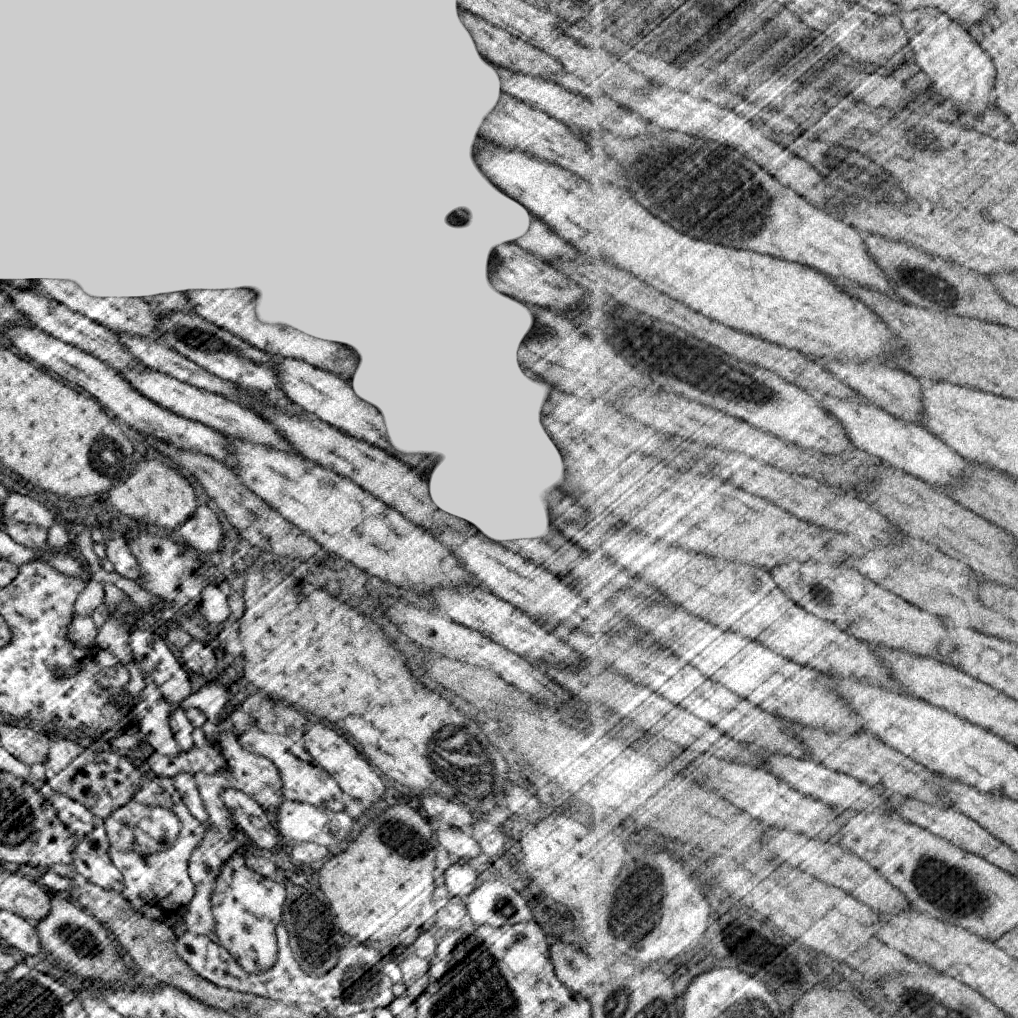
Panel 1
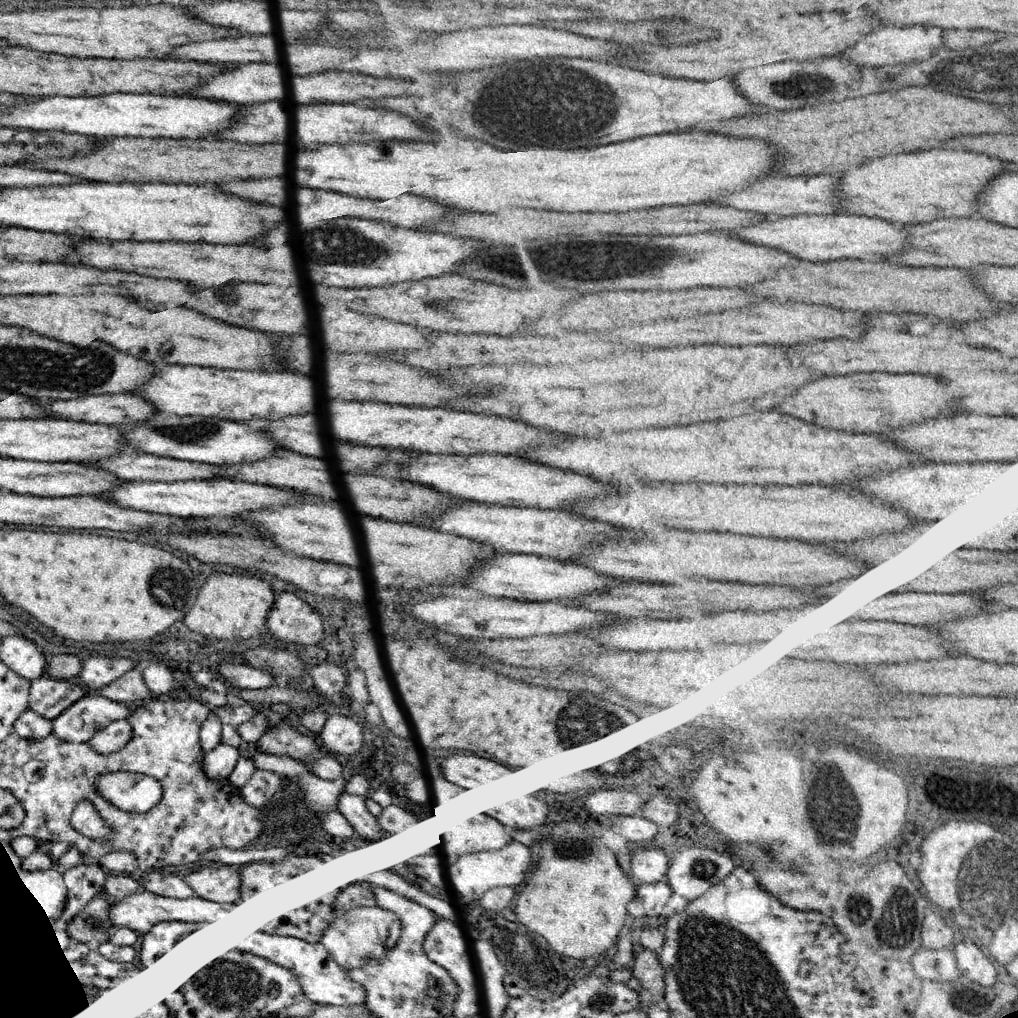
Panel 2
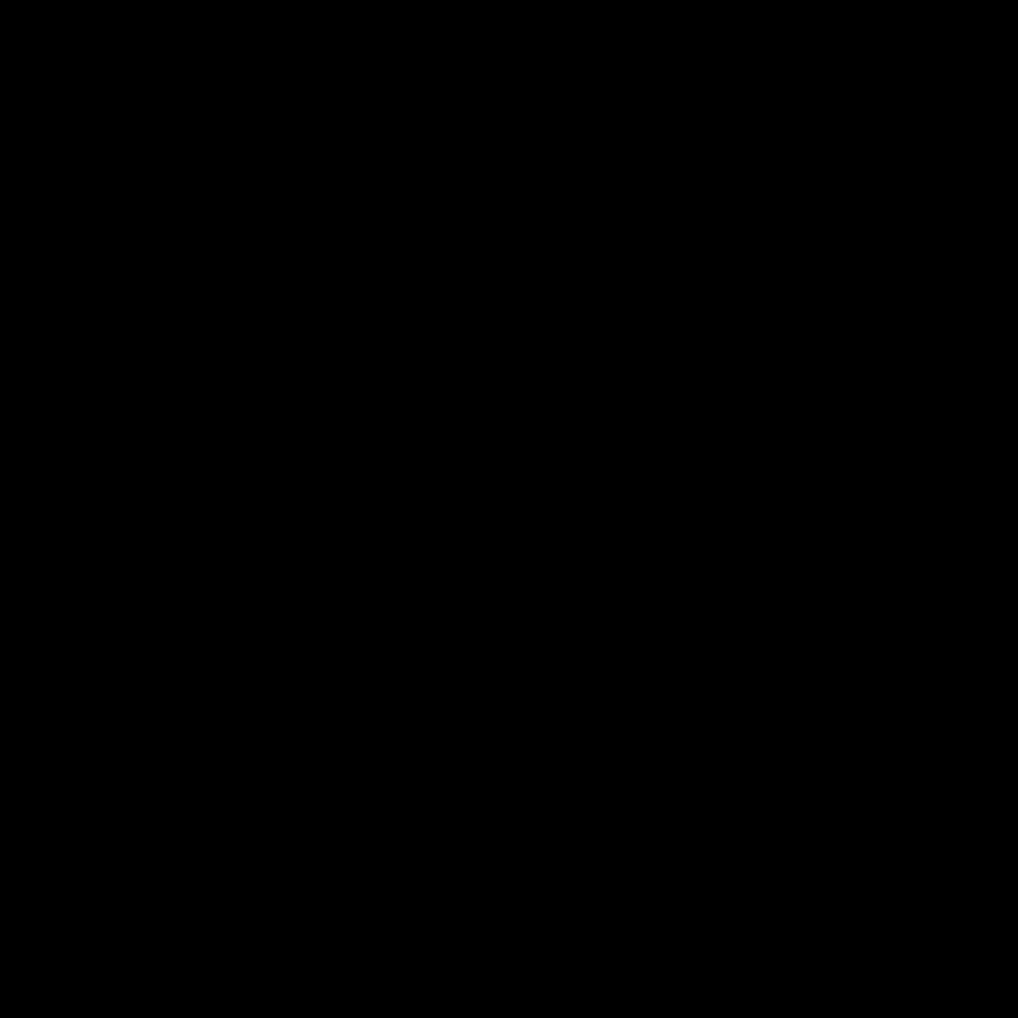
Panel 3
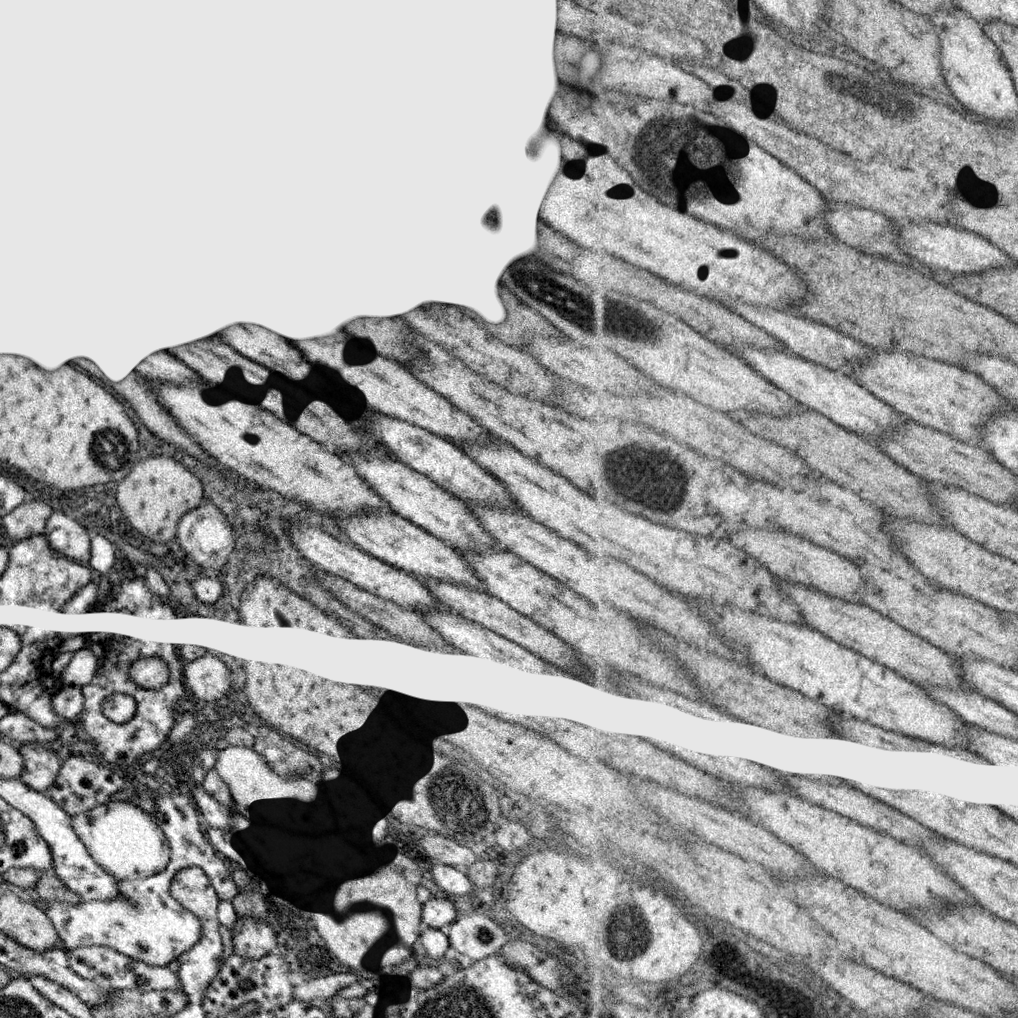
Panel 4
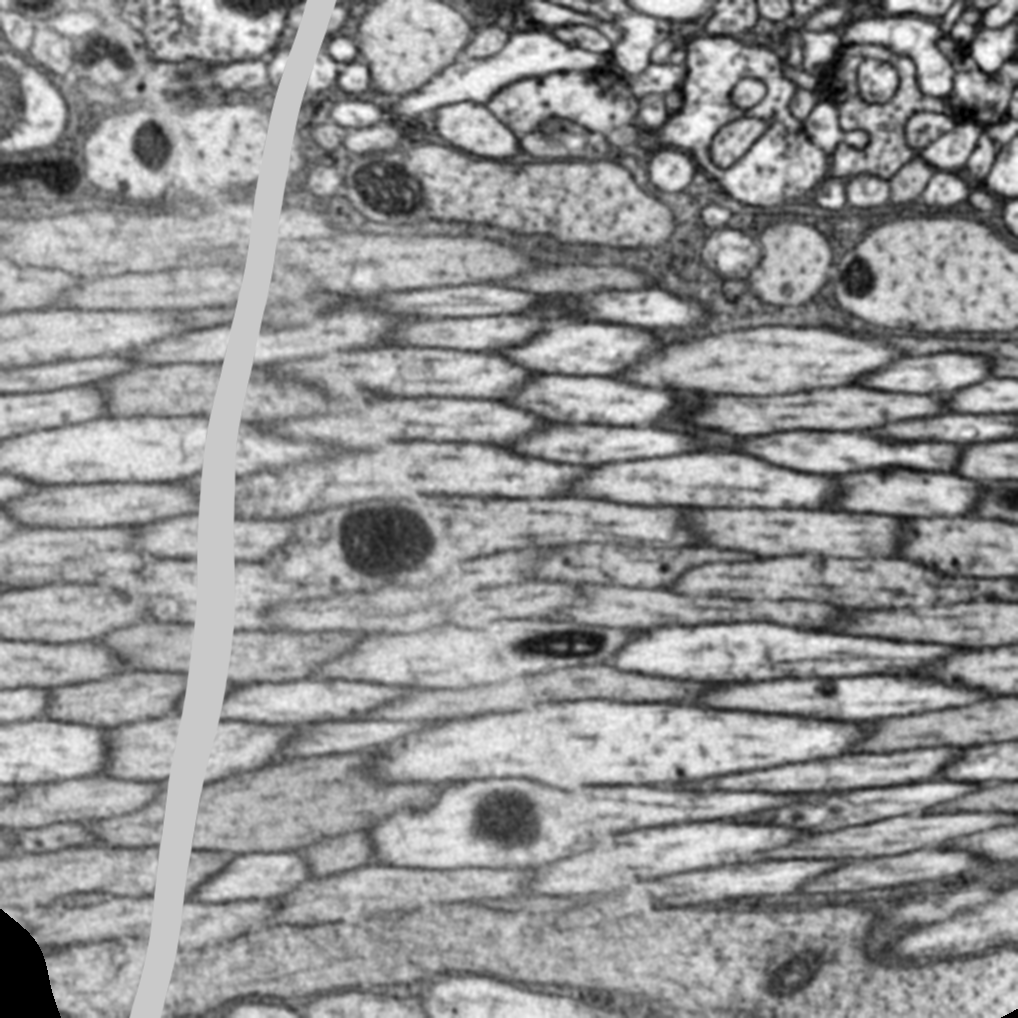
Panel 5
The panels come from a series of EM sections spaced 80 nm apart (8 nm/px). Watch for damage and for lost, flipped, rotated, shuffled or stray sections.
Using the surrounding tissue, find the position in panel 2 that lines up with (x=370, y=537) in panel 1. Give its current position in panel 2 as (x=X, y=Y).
(x=406, y=559)

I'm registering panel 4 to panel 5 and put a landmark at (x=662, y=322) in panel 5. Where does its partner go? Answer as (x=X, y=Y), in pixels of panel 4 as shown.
(x=296, y=516)

